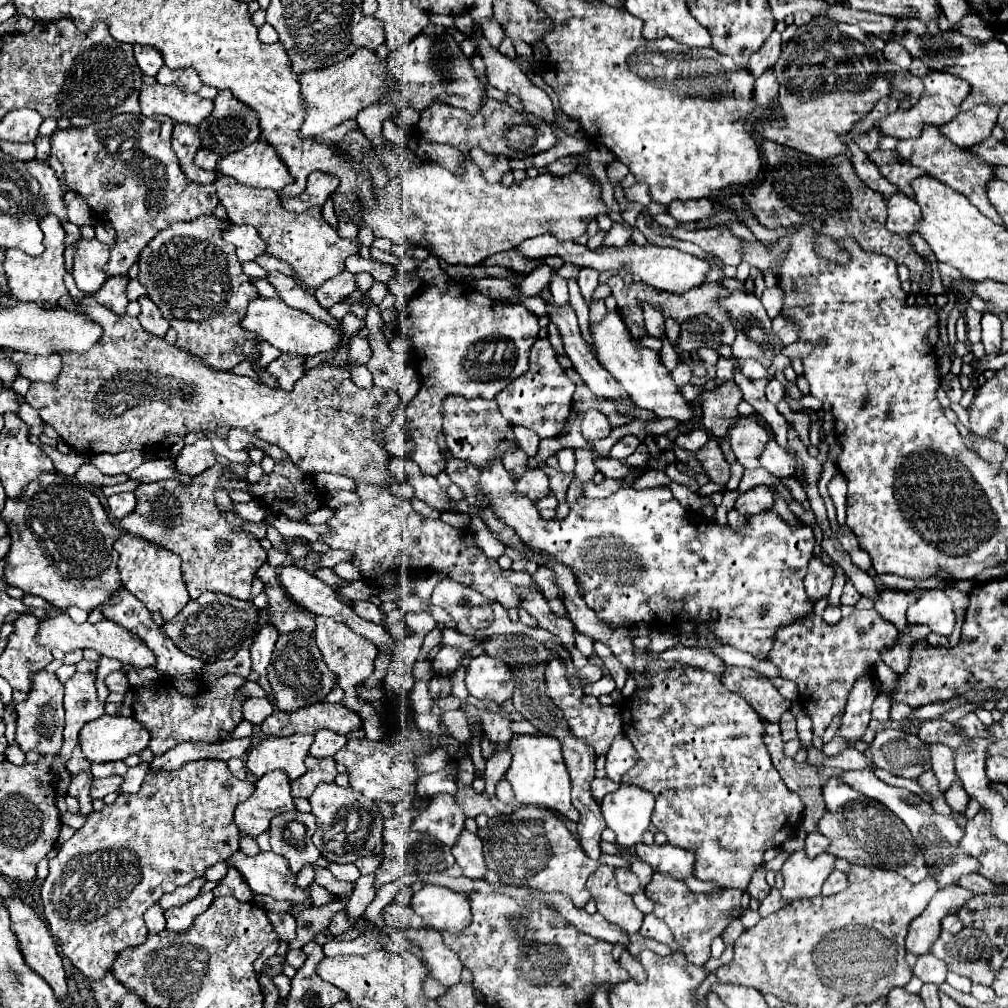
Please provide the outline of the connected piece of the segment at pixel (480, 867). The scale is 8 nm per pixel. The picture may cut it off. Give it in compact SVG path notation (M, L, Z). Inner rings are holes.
M463 831L461 839L457 841L457 847L451 849L455 861L461 865L463 875L469 879L485 879L485 873L489 871L483 857L483 843L477 835Z

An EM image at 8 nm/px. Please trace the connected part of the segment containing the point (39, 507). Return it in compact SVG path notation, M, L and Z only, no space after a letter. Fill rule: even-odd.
M43 475L37 483L29 483L25 489L25 499L21 503L7 499L1 517L7 523L11 535L11 549L7 553L5 581L23 589L27 595L39 595L57 609L81 607L87 613L103 609L107 599L117 591L119 555L113 549L113 543L121 537L121 531L107 517L101 501L81 485L67 481L63 475Z

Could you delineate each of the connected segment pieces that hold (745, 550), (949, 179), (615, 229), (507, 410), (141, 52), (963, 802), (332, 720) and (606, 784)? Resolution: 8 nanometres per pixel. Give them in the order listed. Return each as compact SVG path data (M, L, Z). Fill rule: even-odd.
M493 463L493 467L481 473L477 491L491 513L507 523L523 543L545 549L563 565L573 567L579 575L585 603L611 627L619 627L623 623L631 627L639 621L645 621L651 627L663 627L673 623L673 617L691 619L699 625L703 621L709 623L709 613L717 609L719 623L709 629L717 639L723 637L719 639L721 643L733 645L751 655L767 655L769 647L773 647L777 627L783 627L793 619L801 619L813 609L813 603L803 587L807 563L815 547L813 529L807 525L789 527L777 513L761 511L757 515L749 515L747 525L739 533L729 525L721 527L713 519L693 511L689 523L689 511L679 505L669 487L635 491L631 487L631 479L627 477L625 487L621 487L615 495L607 499L579 499L563 521L545 521L539 517L533 501L527 495L517 493L515 481L505 471L503 463ZM761 609L769 611L765 619L759 615Z
M925 125L923 131L921 131L921 135L917 139L901 139L901 141L897 141L897 149L895 151L897 151L901 163L909 163L909 165L921 167L929 177L933 177L937 181L949 183L951 189L963 193L989 219L993 219L997 225L1003 225L1001 217L993 211L993 205L989 203L987 193L985 193L987 181L993 179L991 165L989 163L981 163L979 159L975 159L973 155L969 155L965 149L949 143L949 139L945 139L945 135L941 135L935 125Z
M621 221L621 223L613 223L613 227L609 229L607 237L603 239L603 245L605 243L609 243L609 245L625 245L631 239L633 239L633 227L629 223Z
M537 339L537 343L531 347L529 371L517 377L513 383L509 383L509 387L499 391L495 401L499 403L503 417L511 425L527 427L535 431L541 439L547 439L561 435L565 419L571 413L573 393L575 393L575 383L567 377L565 369L559 365L553 345L549 343L549 339Z
M135 47L135 59L145 75L157 75L159 67L163 65L161 53L153 47Z
M959 779L953 781L953 787L949 787L949 791L945 793L945 799L947 799L947 805L953 809L953 813L965 813L969 797L965 795L965 789L961 787Z
M315 703L293 713L275 711L263 721L261 729L271 737L317 733L319 729L333 729L335 733L347 735L349 731L357 731L361 725L361 717L341 703Z
M595 779L593 781L593 785L591 785L591 795L597 799L597 801L601 801L607 793L611 793L611 791L617 791L619 789L619 785L617 783L613 783L611 779Z

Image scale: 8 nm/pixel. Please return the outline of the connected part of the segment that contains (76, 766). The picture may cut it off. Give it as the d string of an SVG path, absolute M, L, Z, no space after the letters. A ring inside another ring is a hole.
M75 747L73 749L73 757L67 761L67 771L71 775L75 775L75 771L89 771L89 767L91 767L91 763L85 759L85 755L81 753L81 749Z

